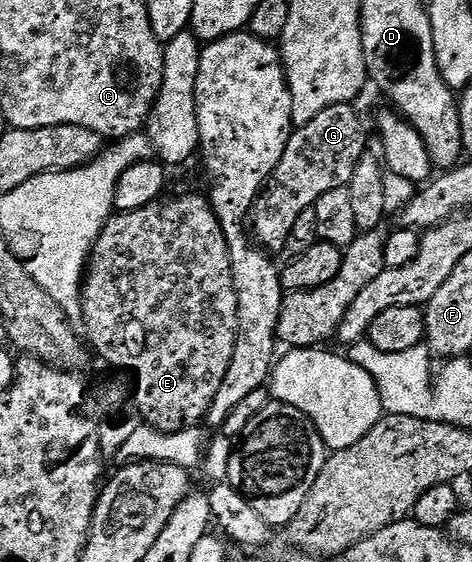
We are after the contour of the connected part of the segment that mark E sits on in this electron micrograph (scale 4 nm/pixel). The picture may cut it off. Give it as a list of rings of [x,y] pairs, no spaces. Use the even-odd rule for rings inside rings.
[[[186,191],[183,195],[169,195],[138,209],[111,214],[106,224],[102,226],[94,248],[90,251],[88,266],[84,272],[81,294],[82,318],[80,320],[81,326],[86,326],[84,339],[92,348],[93,354],[97,358],[99,355],[108,366],[115,367],[118,371],[127,371],[134,378],[134,387],[132,386],[134,406],[149,426],[163,432],[198,427],[205,420],[212,401],[216,397],[216,389],[220,389],[220,381],[224,381],[224,373],[228,373],[228,365],[232,361],[232,349],[236,349],[236,337],[238,336],[238,294],[236,285],[232,281],[232,265],[224,229],[218,223],[214,206],[210,204],[205,194],[197,195],[194,191]]]

